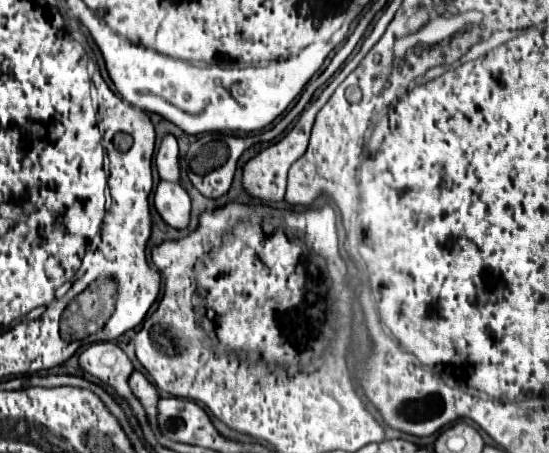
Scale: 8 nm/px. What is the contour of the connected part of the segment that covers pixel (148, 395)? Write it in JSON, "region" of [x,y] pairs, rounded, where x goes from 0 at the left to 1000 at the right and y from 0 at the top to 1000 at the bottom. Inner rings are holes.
{"region":[[[242,819],[239,832],[235,832],[235,854],[242,863],[242,872],[253,881],[253,890],[260,894],[264,912],[268,912],[268,929],[271,938],[279,938],[282,929],[282,898],[286,898],[286,881],[290,881],[290,868],[286,859],[264,837],[260,823],[253,819]]]}

